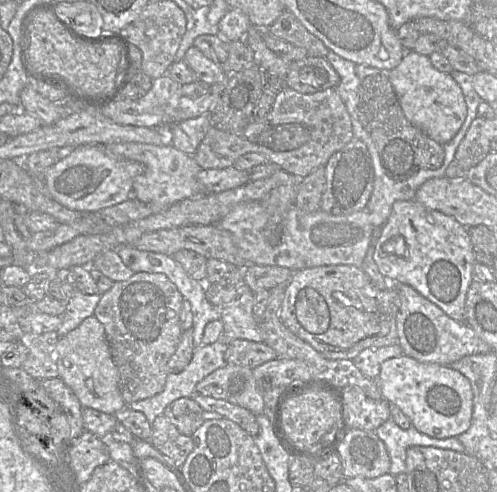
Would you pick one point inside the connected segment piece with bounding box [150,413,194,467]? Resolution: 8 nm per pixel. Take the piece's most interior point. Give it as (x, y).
(166, 438)

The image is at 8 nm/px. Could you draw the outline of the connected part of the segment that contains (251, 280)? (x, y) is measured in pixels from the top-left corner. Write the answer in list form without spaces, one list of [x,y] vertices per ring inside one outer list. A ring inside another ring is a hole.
[[[247,265],[244,270],[244,284],[254,293],[259,290],[271,290],[277,285],[287,284],[293,271],[281,266]]]

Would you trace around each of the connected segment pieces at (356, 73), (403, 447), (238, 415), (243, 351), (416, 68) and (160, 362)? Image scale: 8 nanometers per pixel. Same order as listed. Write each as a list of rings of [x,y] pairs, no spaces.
[[[332,50],[328,52],[326,58],[340,77],[340,82],[336,90],[349,112],[352,126],[354,127],[353,118],[357,118],[362,80],[368,76],[380,74],[385,71],[364,64],[356,65],[354,62],[342,58]]]
[[[389,417],[375,430],[379,439],[384,443],[390,458],[389,472],[393,476],[405,472],[406,451],[412,446],[432,446],[441,449],[449,449],[456,452],[464,452],[465,448],[457,437],[444,439],[432,438],[419,432],[411,425],[408,429],[402,429]]]
[[[194,392],[194,395],[190,397],[193,397],[204,411],[221,414],[224,418],[237,423],[251,436],[254,437],[259,433],[260,427],[256,416],[248,409],[232,404],[226,400],[204,396],[196,392]]]
[[[244,339],[230,341],[224,354],[226,363],[251,369],[276,358],[278,358],[276,352],[264,342]]]
[[[413,50],[406,51],[400,64],[386,73],[404,115],[413,125],[441,145],[448,143],[457,134],[465,120],[467,105],[461,87],[451,74],[437,70],[429,56]]]
[[[134,273],[133,276],[128,280],[114,282],[113,286],[107,292],[101,295],[101,299],[94,310],[94,315],[104,326],[107,341],[111,350],[111,355],[119,372],[120,392],[126,405],[134,401],[152,397],[163,390],[168,375],[168,361],[176,351],[177,345],[179,344],[181,335],[183,333],[183,330],[180,326],[180,311],[183,301],[184,298],[175,284],[173,284],[166,275],[161,273]]]

